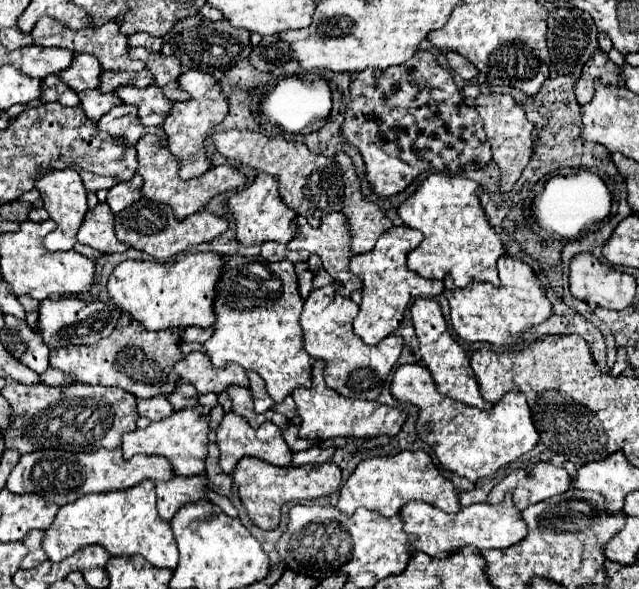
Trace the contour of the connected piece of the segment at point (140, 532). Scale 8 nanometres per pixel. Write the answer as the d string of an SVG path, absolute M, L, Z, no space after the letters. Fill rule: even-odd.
M142 481L132 491L110 491L110 495L82 495L74 503L64 505L44 531L42 549L50 561L58 563L84 545L100 545L112 557L142 555L150 565L174 571L178 565L178 549L170 525L158 517L154 483Z

